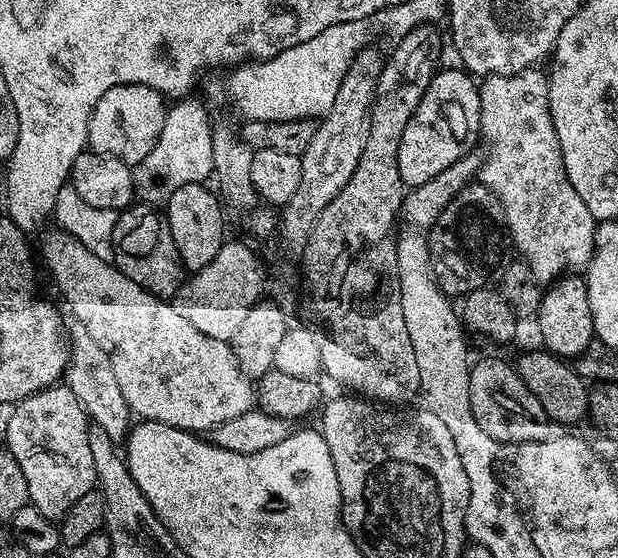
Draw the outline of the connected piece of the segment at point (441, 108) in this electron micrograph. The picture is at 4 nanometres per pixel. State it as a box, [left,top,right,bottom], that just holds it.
[399,68,481,187]

